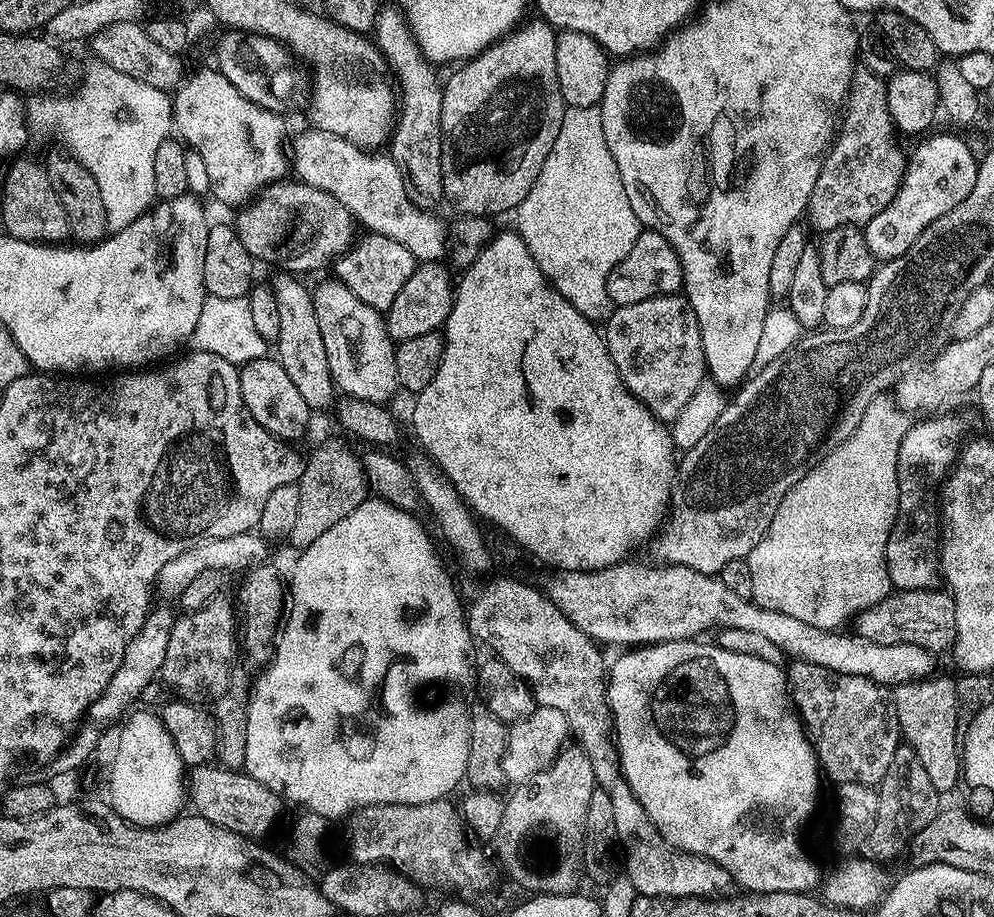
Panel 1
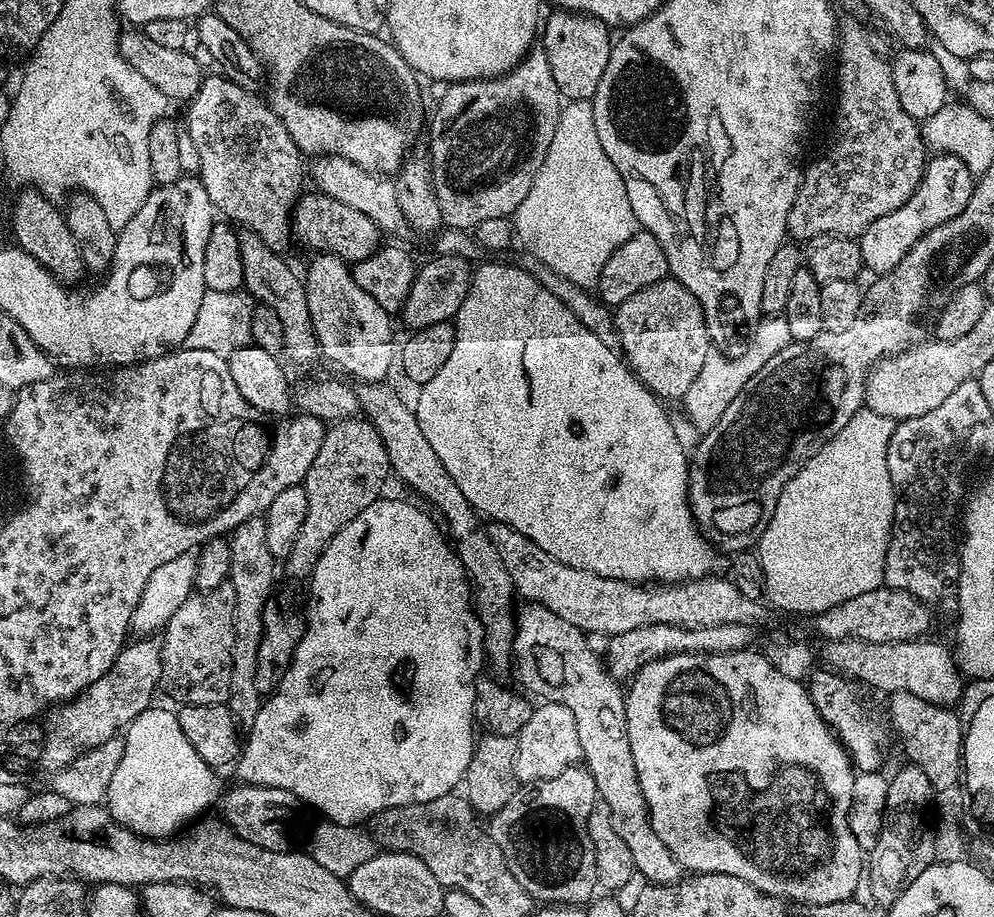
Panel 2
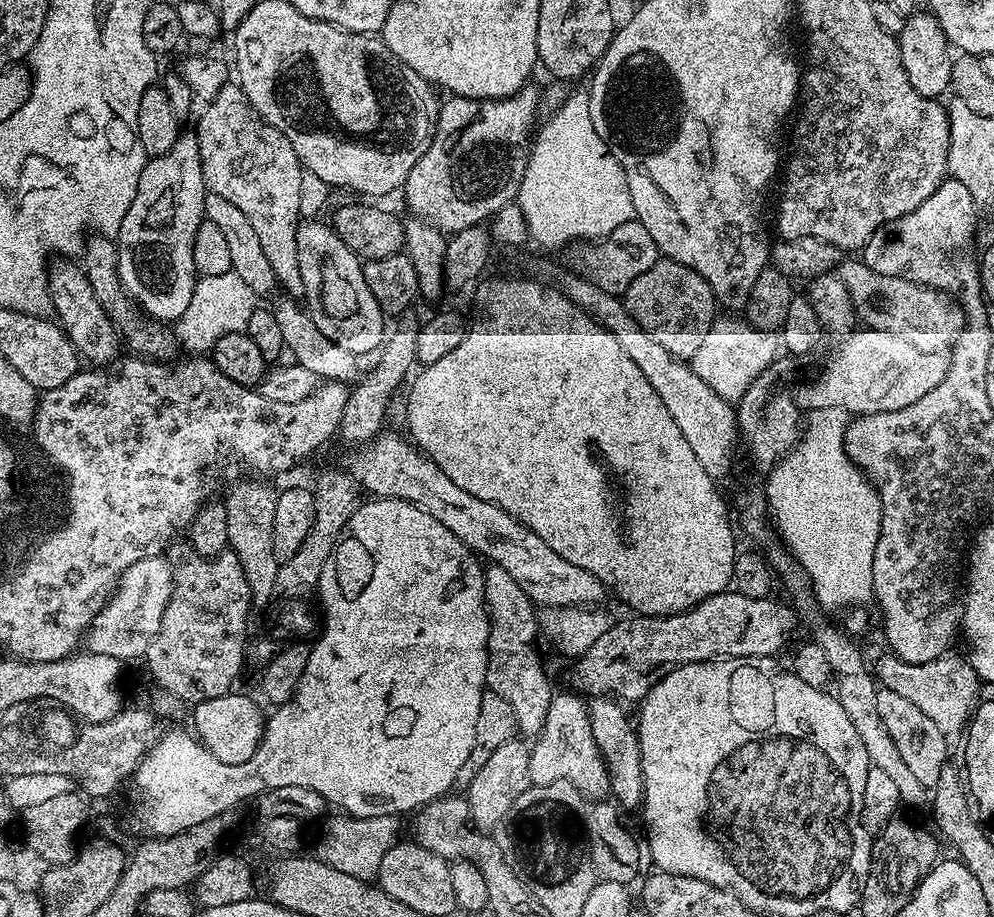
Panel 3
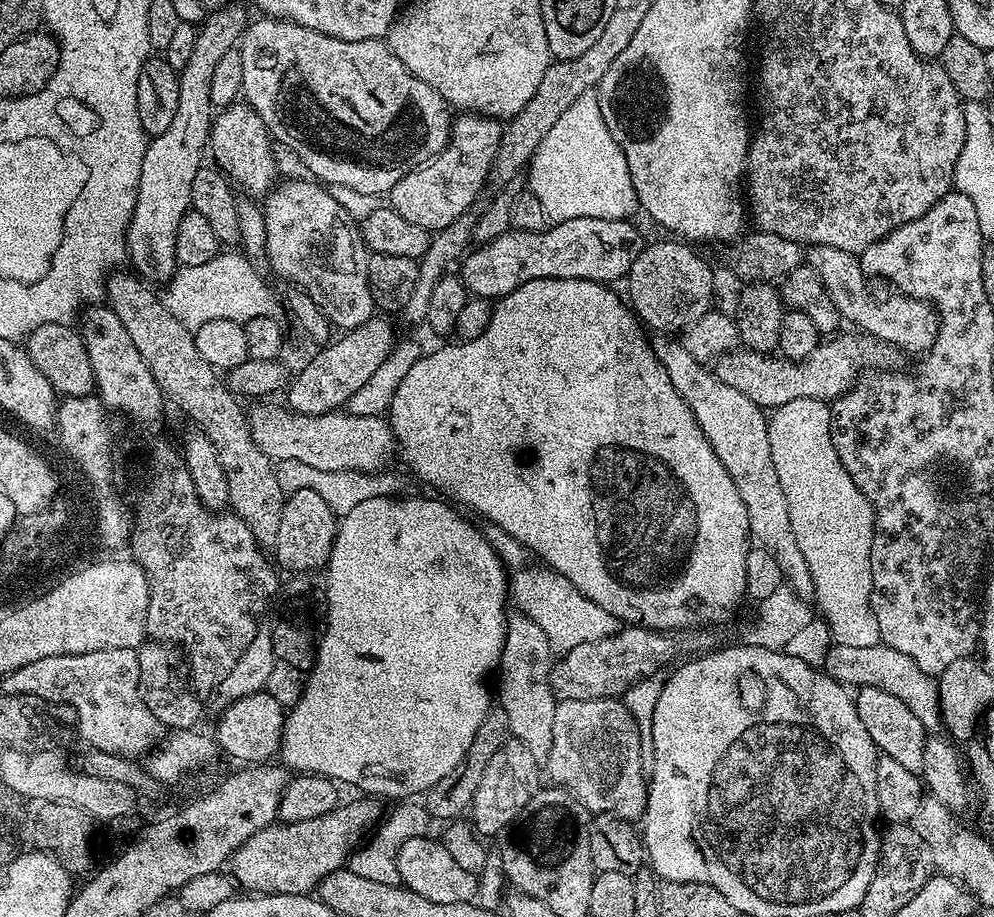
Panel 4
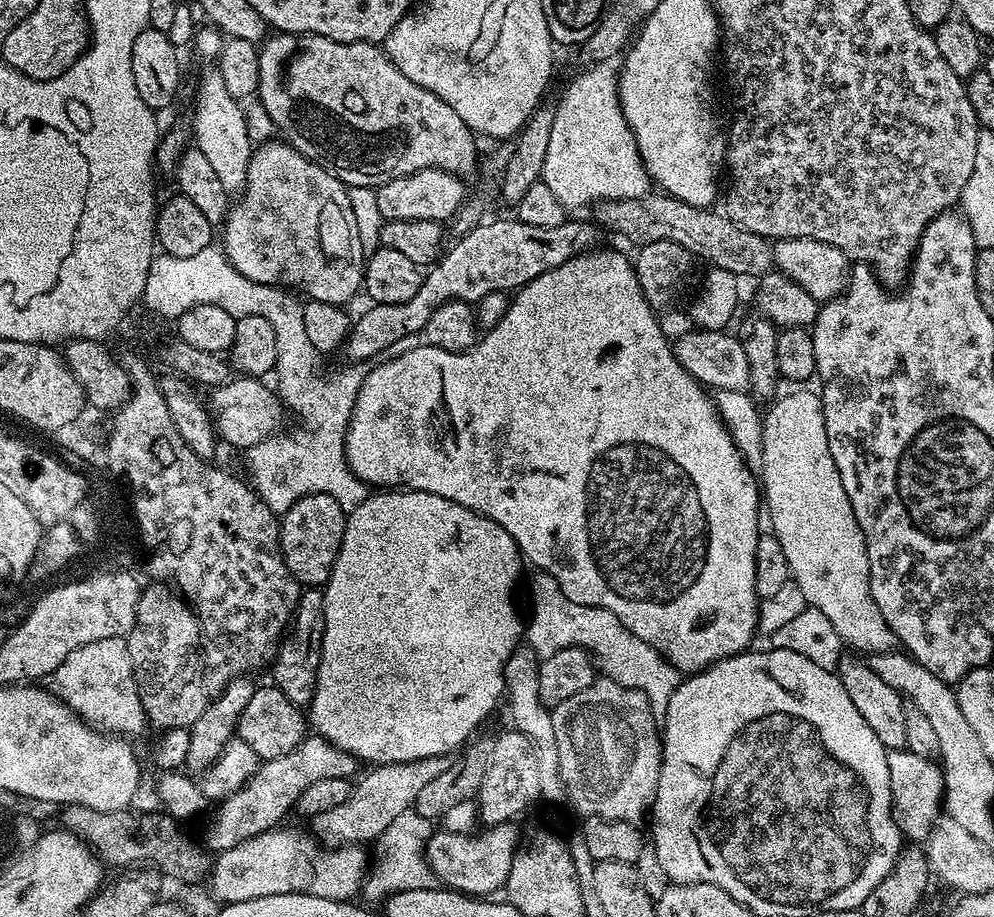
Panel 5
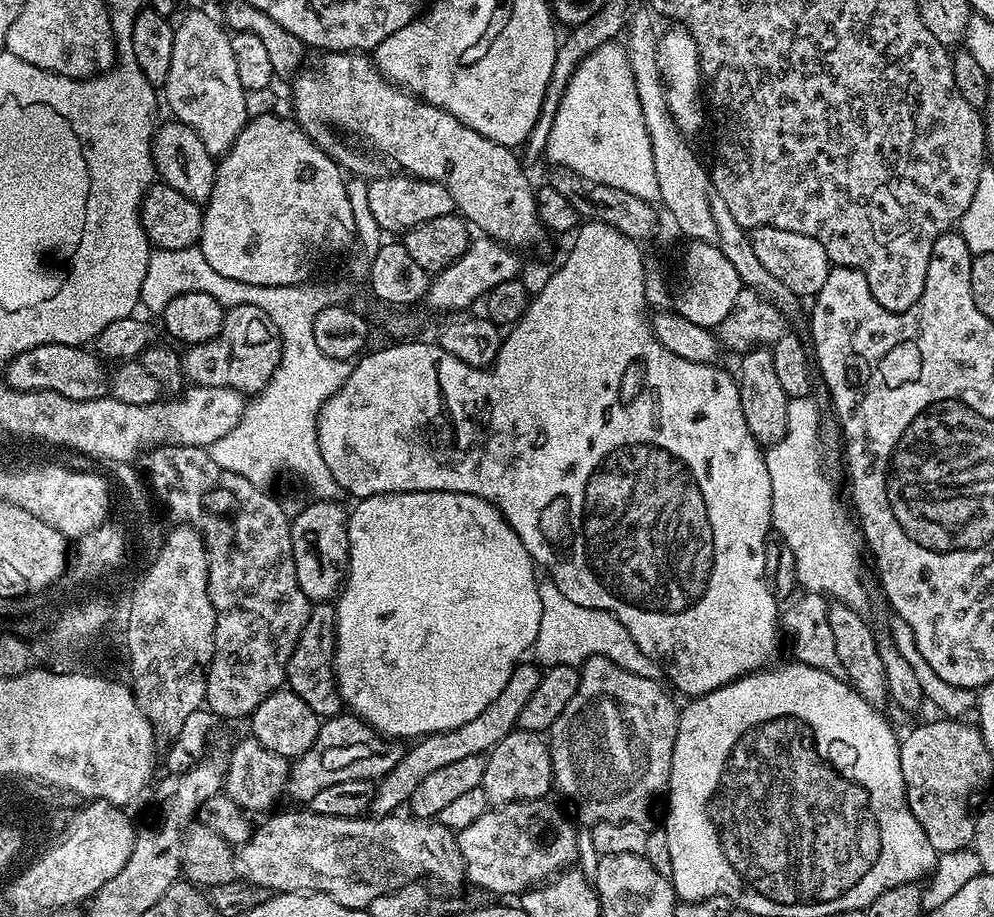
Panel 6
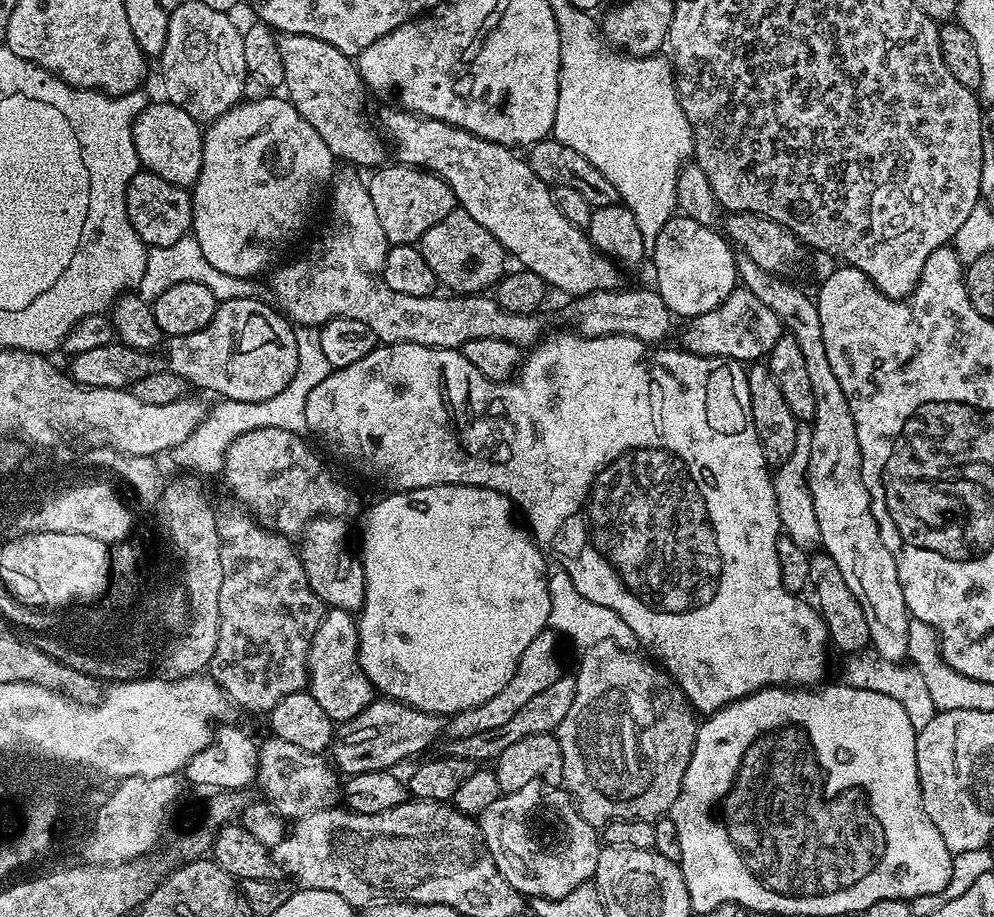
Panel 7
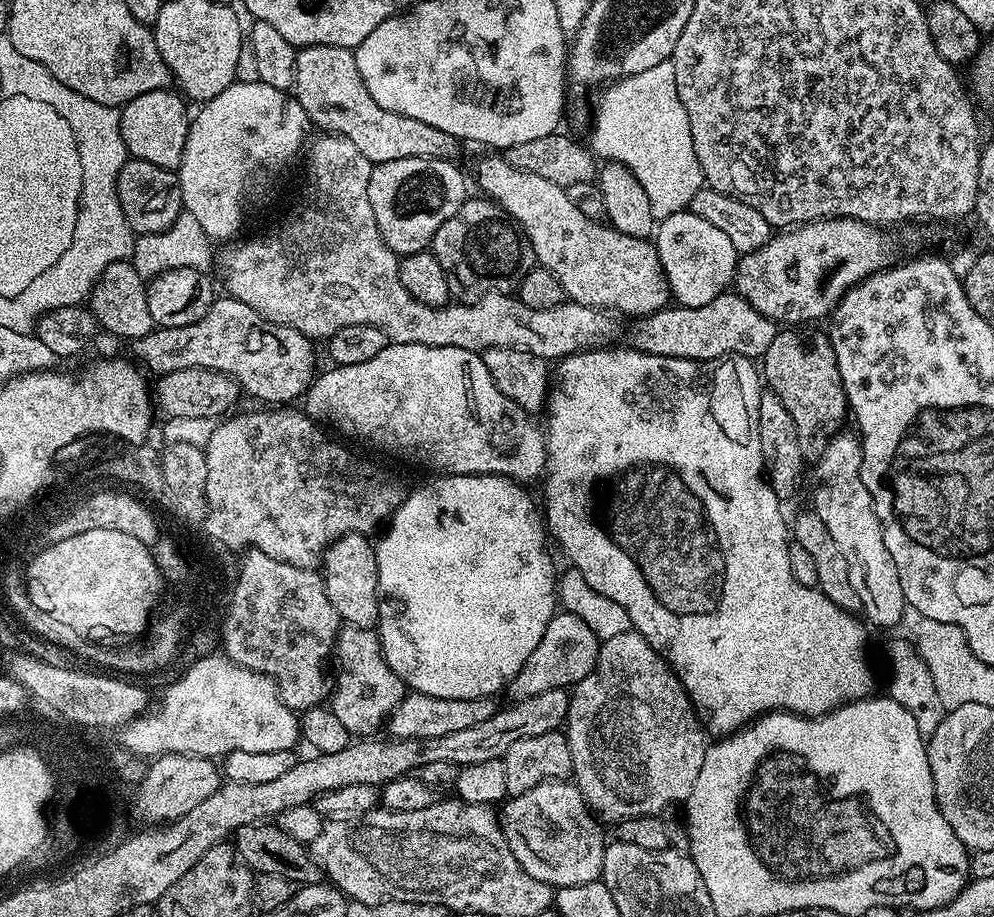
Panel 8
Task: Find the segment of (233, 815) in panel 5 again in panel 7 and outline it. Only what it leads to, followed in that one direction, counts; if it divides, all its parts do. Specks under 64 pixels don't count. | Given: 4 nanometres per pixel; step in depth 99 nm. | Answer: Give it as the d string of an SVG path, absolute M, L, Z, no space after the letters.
M376 698L366 706L366 710L343 721L335 729L330 760L345 777L370 770L392 770L397 767L395 764L426 751L445 728L443 715L411 708L399 700Z

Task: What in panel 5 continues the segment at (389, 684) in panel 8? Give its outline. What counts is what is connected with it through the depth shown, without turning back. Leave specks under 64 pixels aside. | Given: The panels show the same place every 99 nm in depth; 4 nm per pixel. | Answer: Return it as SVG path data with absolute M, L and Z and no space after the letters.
M320 588L301 591L295 617L286 639L276 649L276 659L270 665L271 683L290 698L290 702L301 706L312 703L312 692L316 688L316 671L320 665L320 651L324 637L324 594Z

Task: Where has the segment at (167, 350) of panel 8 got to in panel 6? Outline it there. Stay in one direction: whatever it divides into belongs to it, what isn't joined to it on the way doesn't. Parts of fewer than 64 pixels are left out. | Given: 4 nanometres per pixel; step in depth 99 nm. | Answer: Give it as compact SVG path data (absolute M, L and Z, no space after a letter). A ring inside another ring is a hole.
M234 306L227 309L222 322L222 330L210 342L202 342L185 347L182 352L182 363L185 377L196 386L222 386L223 388L233 388L236 392L245 394L258 394L270 382L274 370L280 364L282 354L282 342L274 322L258 310L258 306ZM43 344L34 346L34 350L26 350L7 362L6 383L8 387L16 389L17 392L53 392L62 394L71 400L100 400L106 394L106 368L104 372L104 367L106 367L105 361L97 356L95 351L89 350L87 347Z

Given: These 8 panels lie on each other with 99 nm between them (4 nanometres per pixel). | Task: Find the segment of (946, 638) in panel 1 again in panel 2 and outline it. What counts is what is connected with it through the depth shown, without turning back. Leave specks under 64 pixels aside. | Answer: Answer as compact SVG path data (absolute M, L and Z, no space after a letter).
M881 586L858 598L850 598L825 612L811 617L812 628L821 636L821 641L861 640L862 642L896 643L903 640L919 640L927 637L929 605L908 592Z

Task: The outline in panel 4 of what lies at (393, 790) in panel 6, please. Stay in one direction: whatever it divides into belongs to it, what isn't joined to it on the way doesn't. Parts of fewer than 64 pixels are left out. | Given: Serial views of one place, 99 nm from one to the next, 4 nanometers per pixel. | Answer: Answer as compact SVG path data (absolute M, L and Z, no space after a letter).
M359 798L341 803L322 818L285 824L277 822L258 830L237 850L230 861L230 875L248 894L303 896L311 893L331 872L345 867L353 852L382 819L381 801Z

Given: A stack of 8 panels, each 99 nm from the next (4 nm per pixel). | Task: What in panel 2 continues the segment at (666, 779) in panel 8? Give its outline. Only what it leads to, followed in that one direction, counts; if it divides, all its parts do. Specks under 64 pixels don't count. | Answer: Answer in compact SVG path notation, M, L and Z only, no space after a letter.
M540 702L533 707L530 722L522 726L519 736L516 737L516 778L520 784L533 784L546 778L555 778L562 774L562 770L577 767L583 761L582 742L578 742L578 725L574 722L574 714L566 710L561 704Z

